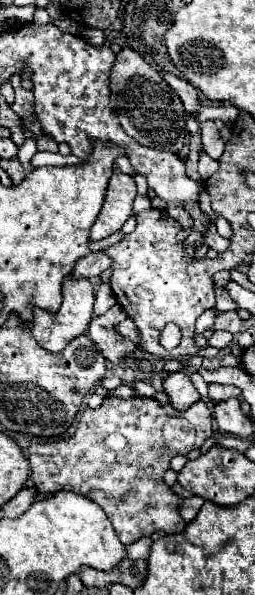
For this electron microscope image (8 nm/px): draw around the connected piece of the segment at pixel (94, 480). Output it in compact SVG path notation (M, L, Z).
M106 397L102 407L84 409L78 431L68 441L34 443L28 447L34 487L40 493L74 491L92 499L104 509L124 545L154 531L182 533L186 523L178 511L180 497L162 479L172 459L162 439L162 425L168 417L188 419L196 429L200 445L212 437L212 411L202 399L178 413L170 405L160 405L156 399Z

